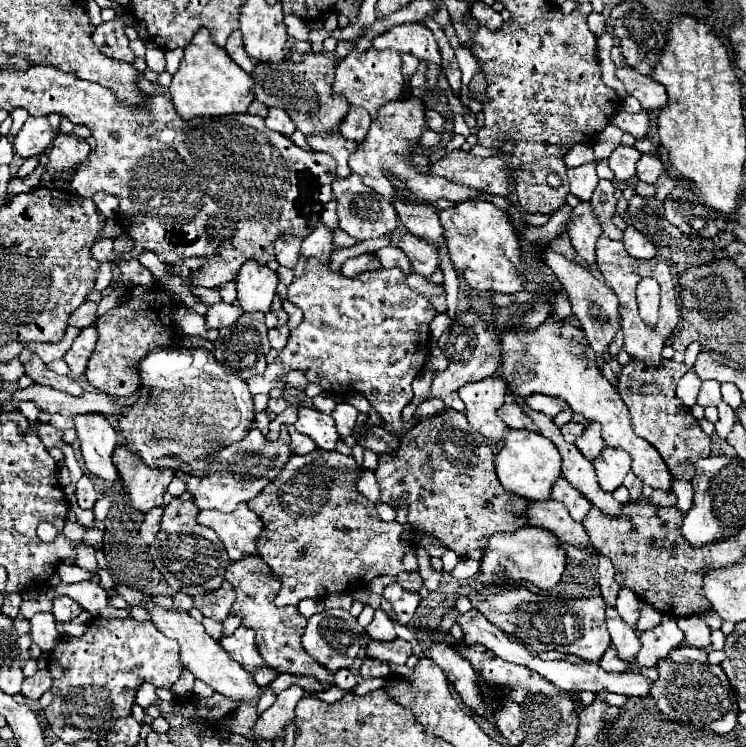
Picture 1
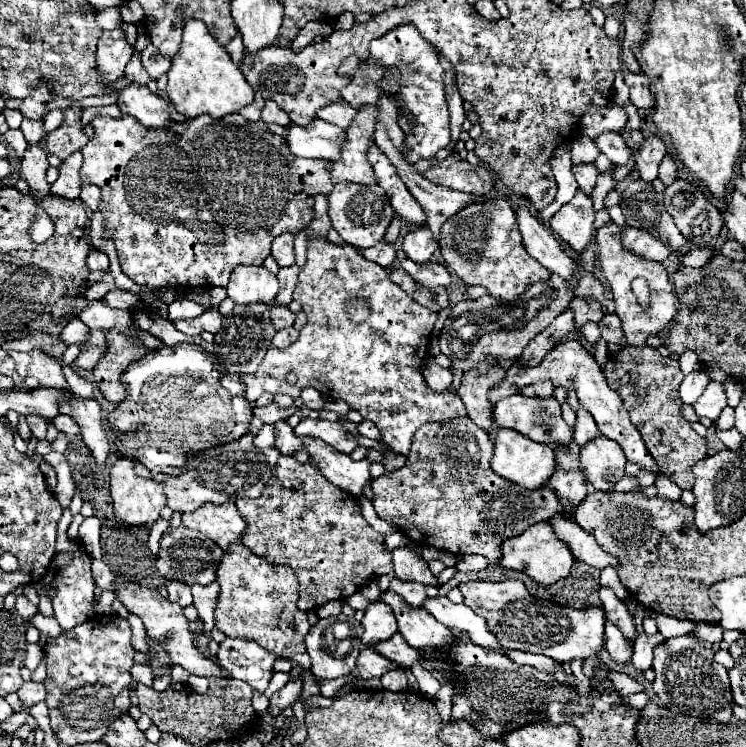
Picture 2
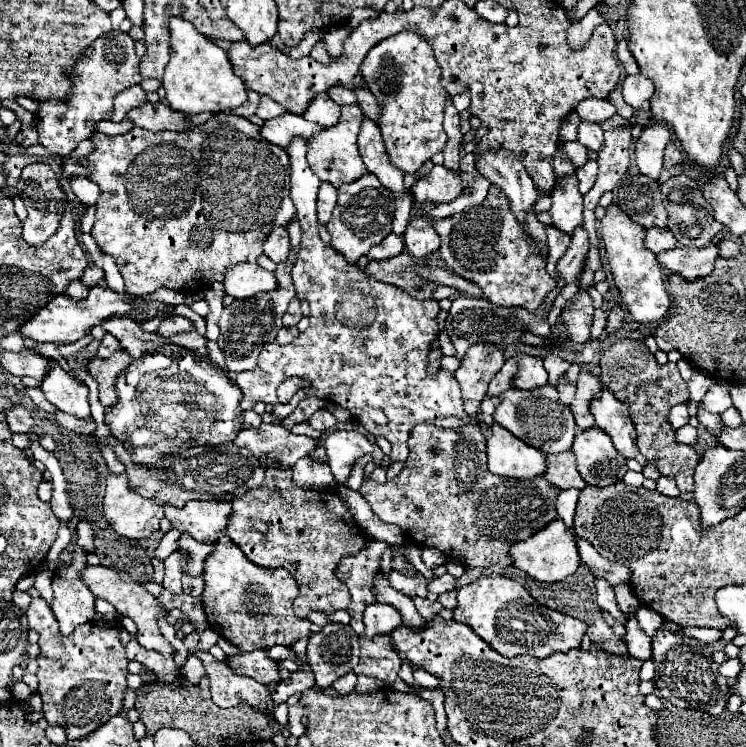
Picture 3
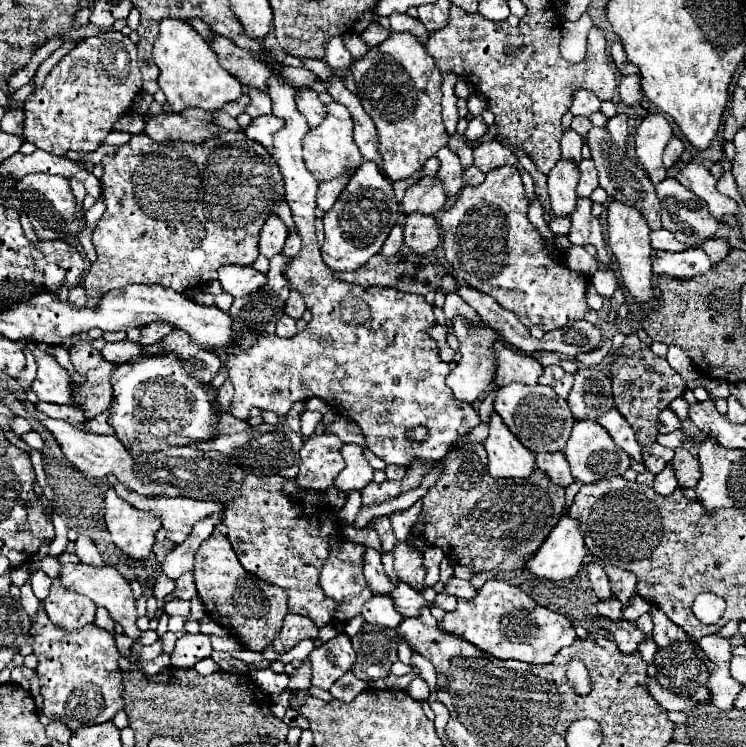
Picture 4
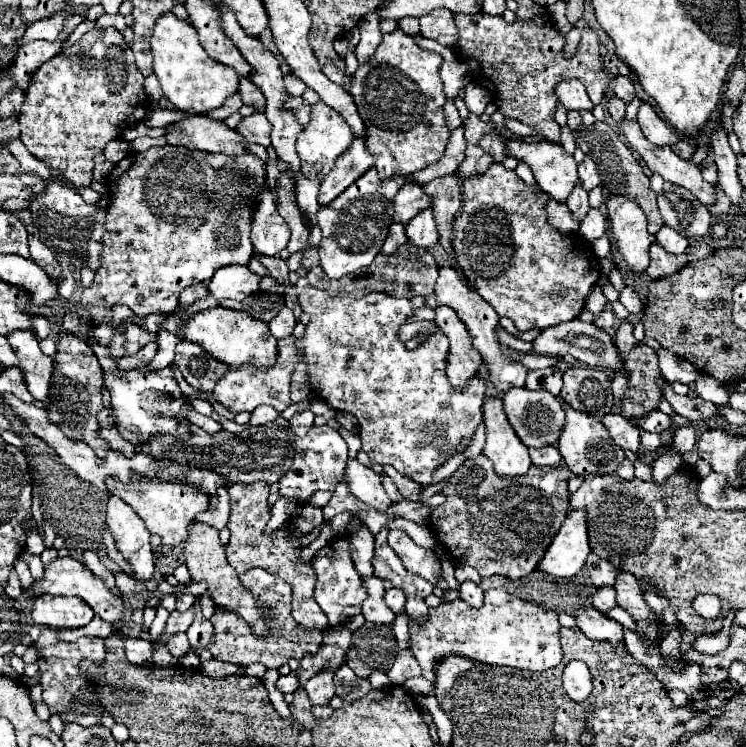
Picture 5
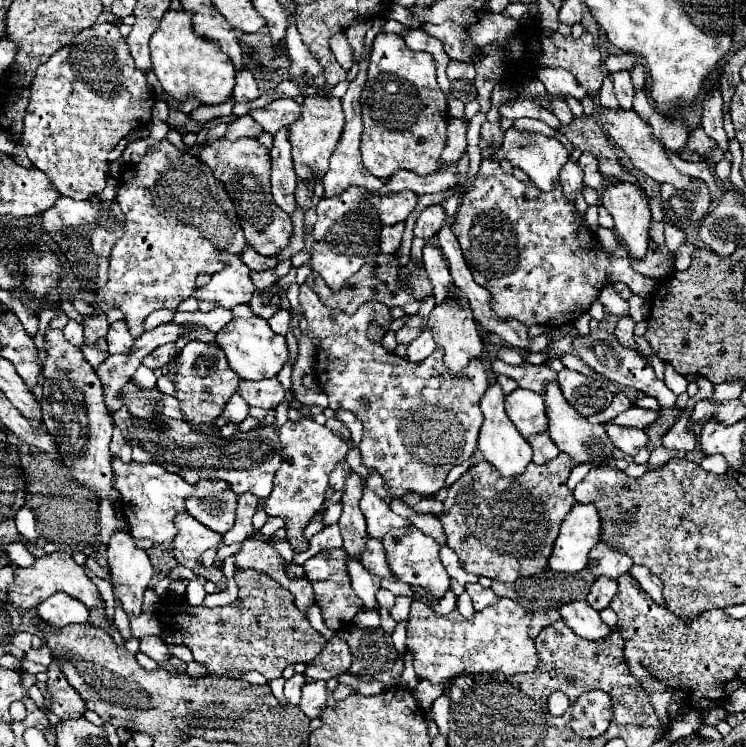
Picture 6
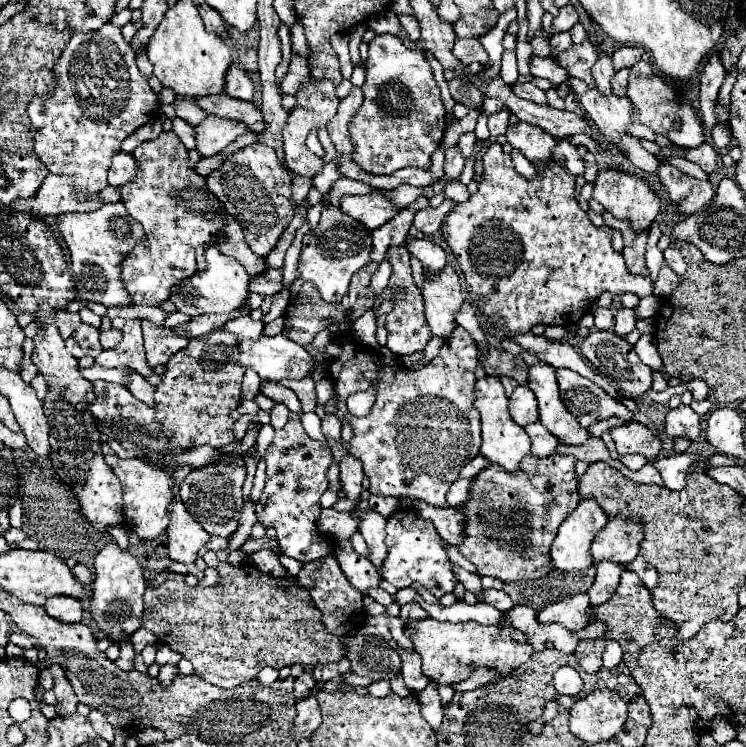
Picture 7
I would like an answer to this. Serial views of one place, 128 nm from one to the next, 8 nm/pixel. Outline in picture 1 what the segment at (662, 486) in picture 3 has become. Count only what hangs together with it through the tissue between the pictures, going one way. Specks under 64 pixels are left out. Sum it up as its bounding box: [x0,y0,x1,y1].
[650,490,676,508]

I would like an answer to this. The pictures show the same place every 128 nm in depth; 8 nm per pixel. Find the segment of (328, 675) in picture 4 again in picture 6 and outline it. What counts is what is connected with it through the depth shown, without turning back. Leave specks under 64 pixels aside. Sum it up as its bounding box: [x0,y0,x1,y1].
[300,682,328,718]

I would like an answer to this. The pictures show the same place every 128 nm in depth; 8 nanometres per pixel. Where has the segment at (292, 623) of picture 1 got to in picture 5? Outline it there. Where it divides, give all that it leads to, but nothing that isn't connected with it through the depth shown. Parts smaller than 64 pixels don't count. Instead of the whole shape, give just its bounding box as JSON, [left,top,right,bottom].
[184,522,270,636]

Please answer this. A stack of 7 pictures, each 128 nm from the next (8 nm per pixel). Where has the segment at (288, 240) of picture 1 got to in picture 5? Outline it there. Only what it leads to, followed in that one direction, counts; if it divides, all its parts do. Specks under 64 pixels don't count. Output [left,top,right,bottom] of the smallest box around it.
[252,190,290,256]

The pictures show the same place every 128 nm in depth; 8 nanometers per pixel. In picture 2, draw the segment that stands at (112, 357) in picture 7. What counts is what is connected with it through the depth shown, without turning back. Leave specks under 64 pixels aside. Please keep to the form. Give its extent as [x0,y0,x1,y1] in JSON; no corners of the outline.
[80,114,334,288]

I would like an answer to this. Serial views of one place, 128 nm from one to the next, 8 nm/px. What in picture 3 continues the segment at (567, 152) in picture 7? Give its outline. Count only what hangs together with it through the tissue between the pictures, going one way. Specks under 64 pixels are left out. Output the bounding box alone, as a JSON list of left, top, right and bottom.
[556,228,588,284]

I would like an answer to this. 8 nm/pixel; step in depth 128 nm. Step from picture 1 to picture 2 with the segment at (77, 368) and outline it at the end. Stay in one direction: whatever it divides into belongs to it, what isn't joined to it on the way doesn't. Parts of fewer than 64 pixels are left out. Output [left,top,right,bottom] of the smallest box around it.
[74,330,106,370]

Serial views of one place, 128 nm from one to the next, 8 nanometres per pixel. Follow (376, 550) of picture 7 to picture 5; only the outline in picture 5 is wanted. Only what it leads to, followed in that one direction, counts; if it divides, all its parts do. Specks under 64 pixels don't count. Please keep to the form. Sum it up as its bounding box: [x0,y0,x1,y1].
[346,458,438,550]

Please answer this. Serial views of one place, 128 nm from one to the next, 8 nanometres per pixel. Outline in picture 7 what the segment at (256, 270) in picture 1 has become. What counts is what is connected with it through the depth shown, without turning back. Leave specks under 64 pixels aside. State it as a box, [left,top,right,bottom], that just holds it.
[170,246,250,316]

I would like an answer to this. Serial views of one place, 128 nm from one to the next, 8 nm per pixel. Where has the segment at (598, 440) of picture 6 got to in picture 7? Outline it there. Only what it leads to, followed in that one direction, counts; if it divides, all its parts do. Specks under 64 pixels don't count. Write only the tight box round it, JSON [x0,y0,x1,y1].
[528,364,592,446]

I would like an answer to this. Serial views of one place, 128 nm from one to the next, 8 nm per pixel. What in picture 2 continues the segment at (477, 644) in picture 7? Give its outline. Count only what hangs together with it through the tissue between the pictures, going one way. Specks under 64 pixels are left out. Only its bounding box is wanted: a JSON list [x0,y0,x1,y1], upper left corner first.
[458,580,606,662]

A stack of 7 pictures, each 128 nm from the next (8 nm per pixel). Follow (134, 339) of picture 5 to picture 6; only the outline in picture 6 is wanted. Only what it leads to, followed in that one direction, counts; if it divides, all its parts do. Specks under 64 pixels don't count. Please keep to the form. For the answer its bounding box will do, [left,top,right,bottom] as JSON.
[106,320,134,354]

